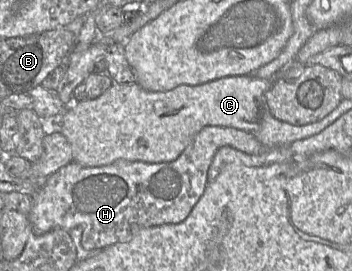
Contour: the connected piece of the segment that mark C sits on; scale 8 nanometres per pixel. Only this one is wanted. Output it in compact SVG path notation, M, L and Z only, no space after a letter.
M254 74L227 76L199 85L183 84L162 92L147 91L136 82L113 83L97 98L73 102L55 121L71 145L73 161L84 167L110 165L118 159L147 163L171 162L206 126L233 127L252 133L259 130L265 92L271 84L272 80L261 79Z

